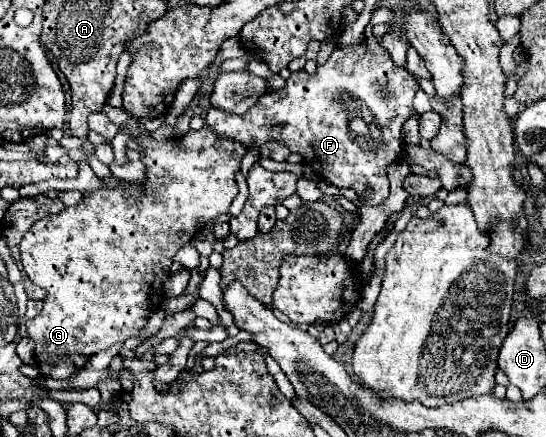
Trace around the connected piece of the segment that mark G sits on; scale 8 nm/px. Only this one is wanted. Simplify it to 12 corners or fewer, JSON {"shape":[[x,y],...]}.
{"shape":[[205,125],[143,147],[19,245],[47,293],[37,367],[137,337],[173,255],[227,213],[247,149]]}

